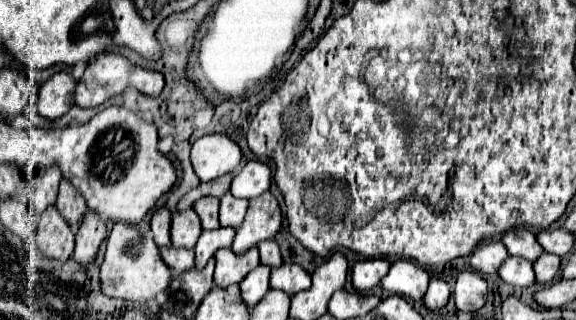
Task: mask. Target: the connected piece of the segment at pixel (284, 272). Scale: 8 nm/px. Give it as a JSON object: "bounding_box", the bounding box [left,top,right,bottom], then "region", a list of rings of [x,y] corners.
{"bounding_box":[270,263,310,295],"region":[[[282,263],[280,267],[272,269],[270,287],[282,289],[288,295],[296,295],[298,291],[304,291],[310,287],[310,275],[298,263]]]}

